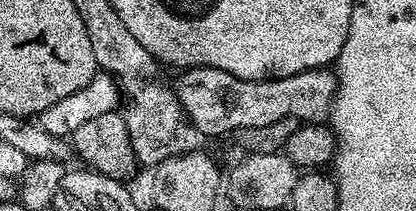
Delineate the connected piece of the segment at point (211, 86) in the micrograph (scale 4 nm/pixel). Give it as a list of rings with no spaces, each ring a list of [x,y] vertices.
[[[197,65],[193,69],[186,69],[180,74],[180,76],[181,78],[178,79],[177,85],[175,84],[175,92],[177,94],[177,98],[179,99],[179,103],[183,107],[185,114],[189,116],[189,122],[193,124],[194,127],[196,127],[196,129],[198,129],[199,132],[202,133],[202,135],[204,135],[206,138],[217,137],[220,135],[220,133],[230,132],[229,134],[232,134],[234,131],[242,129],[243,127],[263,127],[264,124],[275,123],[276,120],[287,117],[293,117],[301,123],[322,122],[328,116],[328,113],[332,108],[333,99],[336,97],[338,78],[334,70],[326,67],[323,69],[308,69],[305,72],[300,72],[298,75],[276,77],[271,80],[248,81],[247,79],[239,79],[227,71],[219,71],[215,67],[203,67],[202,65]]]

